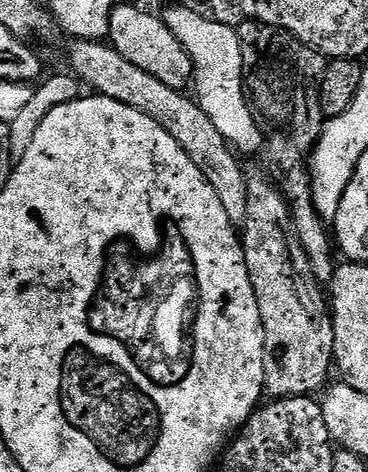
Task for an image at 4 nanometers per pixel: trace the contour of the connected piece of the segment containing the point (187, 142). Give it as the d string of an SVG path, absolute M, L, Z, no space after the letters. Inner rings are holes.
M98 40L71 41L68 48L68 64L71 75L75 76L81 85L89 84L93 93L110 98L114 102L122 102L142 114L146 118L154 118L186 154L190 154L190 162L202 170L206 182L214 186L214 194L218 194L218 202L222 202L230 222L237 226L243 225L246 218L246 202L248 201L248 176L240 169L237 153L218 132L214 123L206 116L193 97L185 94L179 88L166 86L166 82L158 82L146 70L134 66L134 62L126 62L122 54L113 48L111 43Z

